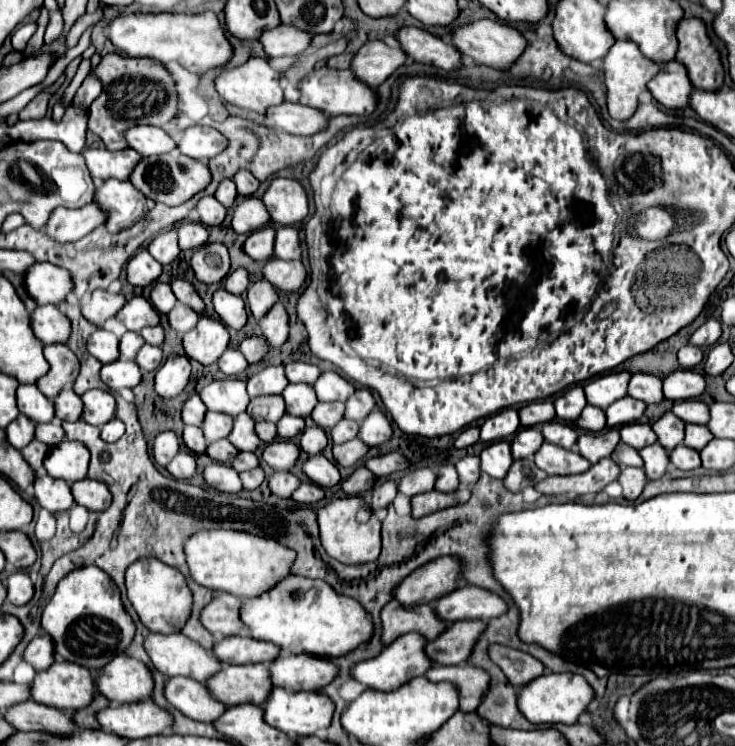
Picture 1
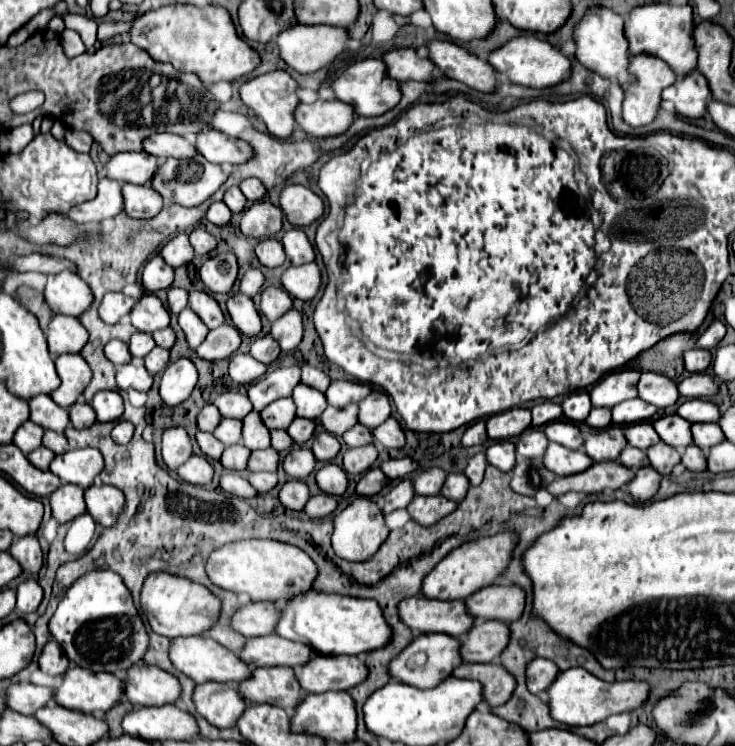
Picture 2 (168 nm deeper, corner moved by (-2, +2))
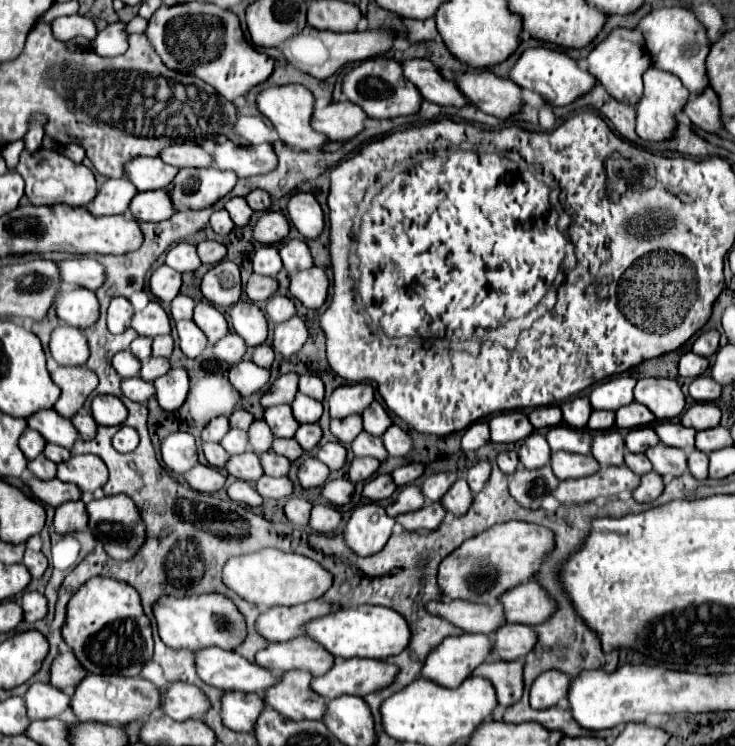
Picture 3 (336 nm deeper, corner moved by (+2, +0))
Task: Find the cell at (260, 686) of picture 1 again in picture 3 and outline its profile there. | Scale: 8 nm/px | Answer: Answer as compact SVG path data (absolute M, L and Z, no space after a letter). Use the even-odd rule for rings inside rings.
M290 670L280 676L280 682L266 688L262 698L266 706L278 710L292 720L320 720L326 708L326 700L312 692L312 676L304 670Z

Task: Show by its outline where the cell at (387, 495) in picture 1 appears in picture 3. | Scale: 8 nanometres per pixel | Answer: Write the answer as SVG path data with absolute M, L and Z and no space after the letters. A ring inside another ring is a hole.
M406 484L406 486L400 488L400 492L394 496L394 500L386 506L386 512L388 512L388 516L394 518L398 514L412 512L412 510L424 506L424 504L426 502L424 502L424 496L422 496L420 488L414 486L414 484Z

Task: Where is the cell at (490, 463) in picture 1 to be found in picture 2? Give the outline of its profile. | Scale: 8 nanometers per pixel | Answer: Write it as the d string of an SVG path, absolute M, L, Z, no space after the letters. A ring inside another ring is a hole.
M496 442L486 450L488 464L496 466L498 470L510 472L516 464L516 446L512 442Z

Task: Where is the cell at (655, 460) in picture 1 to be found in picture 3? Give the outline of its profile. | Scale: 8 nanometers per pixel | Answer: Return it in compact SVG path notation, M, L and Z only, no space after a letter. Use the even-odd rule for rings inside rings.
M662 442L648 448L646 452L648 460L654 466L654 472L658 474L672 474L672 476L682 476L688 468L686 468L686 454L680 448L670 448L664 446Z

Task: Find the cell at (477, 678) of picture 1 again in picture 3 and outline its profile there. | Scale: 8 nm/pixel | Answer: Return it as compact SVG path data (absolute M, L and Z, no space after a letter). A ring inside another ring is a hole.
M488 660L482 662L472 676L482 676L486 680L492 682L496 696L498 696L498 704L502 706L510 706L514 702L520 700L522 696L522 660L514 660L514 662L504 662L504 660Z

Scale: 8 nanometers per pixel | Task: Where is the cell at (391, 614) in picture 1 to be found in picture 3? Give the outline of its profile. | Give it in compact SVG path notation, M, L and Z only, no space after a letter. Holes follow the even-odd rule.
M452 600L452 602L428 602L424 608L430 614L440 616L450 624L454 624L456 628L470 634L476 634L476 632L490 634L504 620L500 604L488 606L488 604L474 604L466 600Z

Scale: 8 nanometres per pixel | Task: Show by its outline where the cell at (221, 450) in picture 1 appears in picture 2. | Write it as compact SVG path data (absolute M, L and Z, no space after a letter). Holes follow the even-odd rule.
M236 444L236 446L228 446L220 458L222 466L228 468L228 470L238 470L238 472L244 472L246 466L248 466L248 458L250 458L250 450L242 444Z

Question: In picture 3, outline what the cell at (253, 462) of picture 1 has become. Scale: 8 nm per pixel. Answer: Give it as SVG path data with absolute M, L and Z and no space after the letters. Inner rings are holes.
M264 452L260 456L260 462L262 462L266 476L286 476L288 468L290 468L290 460L284 456L278 456L274 452Z

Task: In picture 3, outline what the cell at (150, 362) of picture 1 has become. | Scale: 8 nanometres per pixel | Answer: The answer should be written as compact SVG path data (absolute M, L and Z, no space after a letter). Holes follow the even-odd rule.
M152 356L148 362L142 364L142 368L140 368L140 378L152 382L154 378L166 374L168 370L170 370L170 362L168 362L168 358L154 358L154 356Z

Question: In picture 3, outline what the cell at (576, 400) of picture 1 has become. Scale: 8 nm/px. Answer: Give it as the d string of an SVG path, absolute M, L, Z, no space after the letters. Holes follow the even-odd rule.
M576 396L576 398L570 398L566 400L562 406L562 416L564 416L564 422L572 428L584 428L586 422L588 422L588 416L592 412L592 406L588 402L586 396Z

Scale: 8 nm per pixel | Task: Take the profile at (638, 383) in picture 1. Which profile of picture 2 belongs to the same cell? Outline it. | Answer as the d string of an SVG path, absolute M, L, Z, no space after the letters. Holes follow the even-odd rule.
M644 372L638 382L638 396L644 402L654 404L656 408L668 408L668 406L676 404L680 394L678 394L678 386L674 380L662 376L662 374Z

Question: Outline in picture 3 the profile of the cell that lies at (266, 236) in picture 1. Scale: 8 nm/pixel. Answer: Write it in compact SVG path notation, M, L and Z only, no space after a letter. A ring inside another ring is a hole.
M262 246L260 250L256 250L252 264L254 272L262 276L276 276L282 270L282 260L276 246Z

